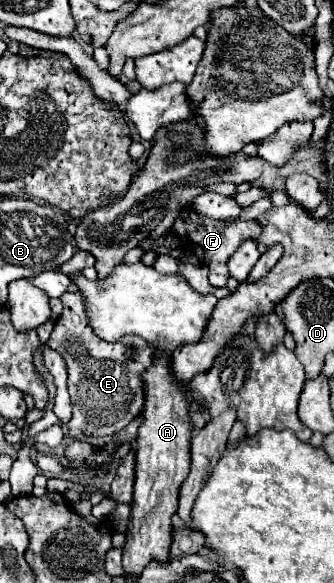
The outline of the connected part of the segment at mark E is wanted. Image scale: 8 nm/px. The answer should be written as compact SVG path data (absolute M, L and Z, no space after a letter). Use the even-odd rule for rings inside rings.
M64 293L64 311L58 317L50 339L44 347L58 351L68 367L68 389L72 399L72 419L62 423L66 437L94 435L104 437L122 431L144 407L144 383L142 375L146 367L152 367L154 347L137 335L128 334L116 343L104 343L88 323L88 313L84 311L84 297L78 293ZM134 347L138 351L136 361L128 361L126 349Z

